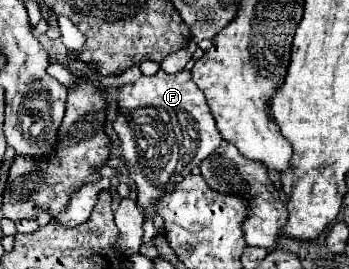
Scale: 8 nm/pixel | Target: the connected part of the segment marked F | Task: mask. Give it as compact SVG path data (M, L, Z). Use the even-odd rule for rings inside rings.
M157 71L151 77L141 75L135 83L117 87L117 117L113 131L121 141L121 157L127 163L135 183L137 207L149 215L149 207L171 193L203 159L207 159L223 141L203 91L193 83L191 71L169 75Z

